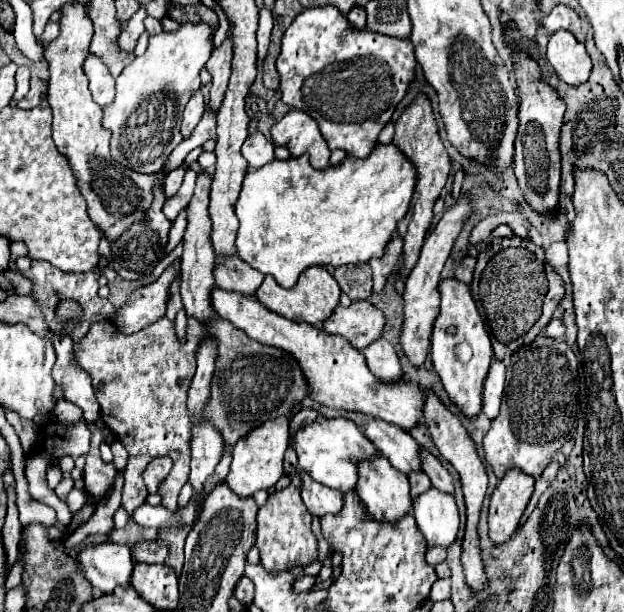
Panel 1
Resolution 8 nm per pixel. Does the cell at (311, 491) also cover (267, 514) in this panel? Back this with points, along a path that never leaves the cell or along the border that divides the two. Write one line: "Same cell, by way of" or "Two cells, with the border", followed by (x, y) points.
Two cells, with the border (297, 475), (301, 481), (300, 493), (303, 504), (308, 508), (308, 511), (313, 516)

